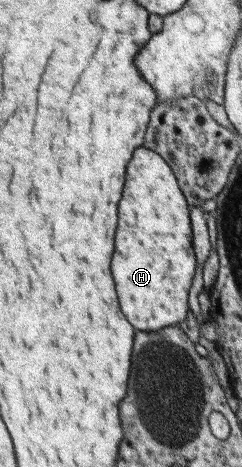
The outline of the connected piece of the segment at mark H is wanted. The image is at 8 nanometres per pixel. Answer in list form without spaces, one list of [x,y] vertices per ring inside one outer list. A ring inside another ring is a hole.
[[[138,146],[126,167],[126,195],[118,203],[118,235],[114,235],[114,283],[118,283],[118,303],[126,311],[126,319],[138,331],[156,331],[160,327],[176,325],[186,317],[186,293],[194,273],[194,253],[190,245],[188,207],[180,193],[180,185],[168,162],[150,148]]]

